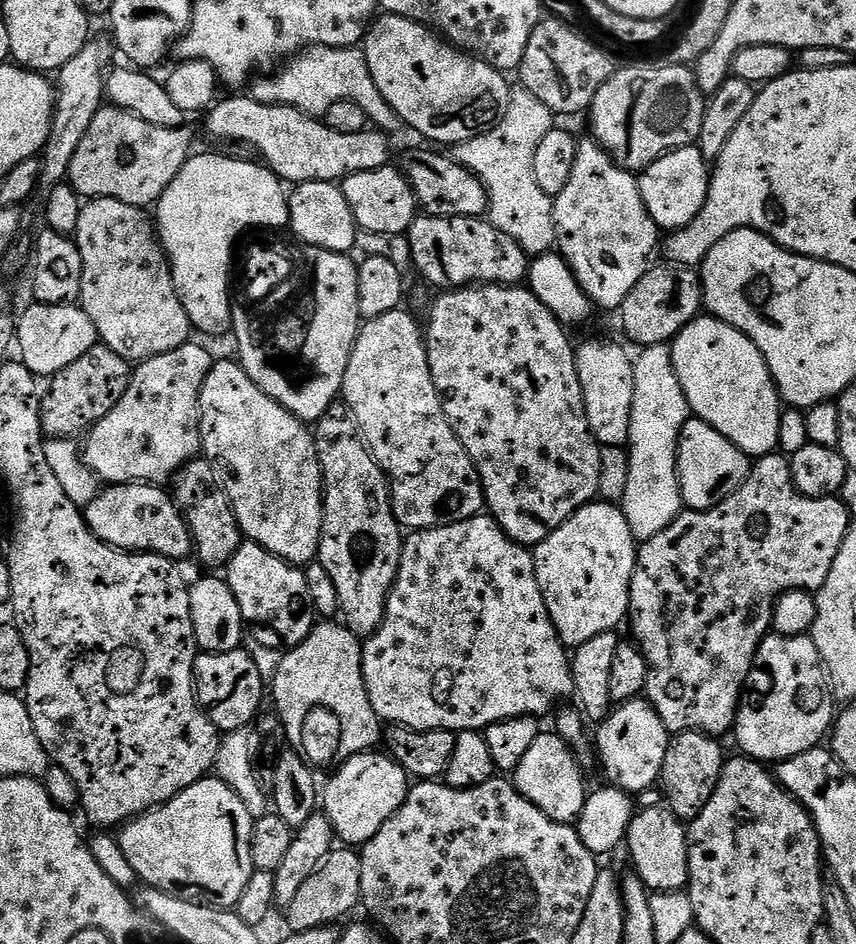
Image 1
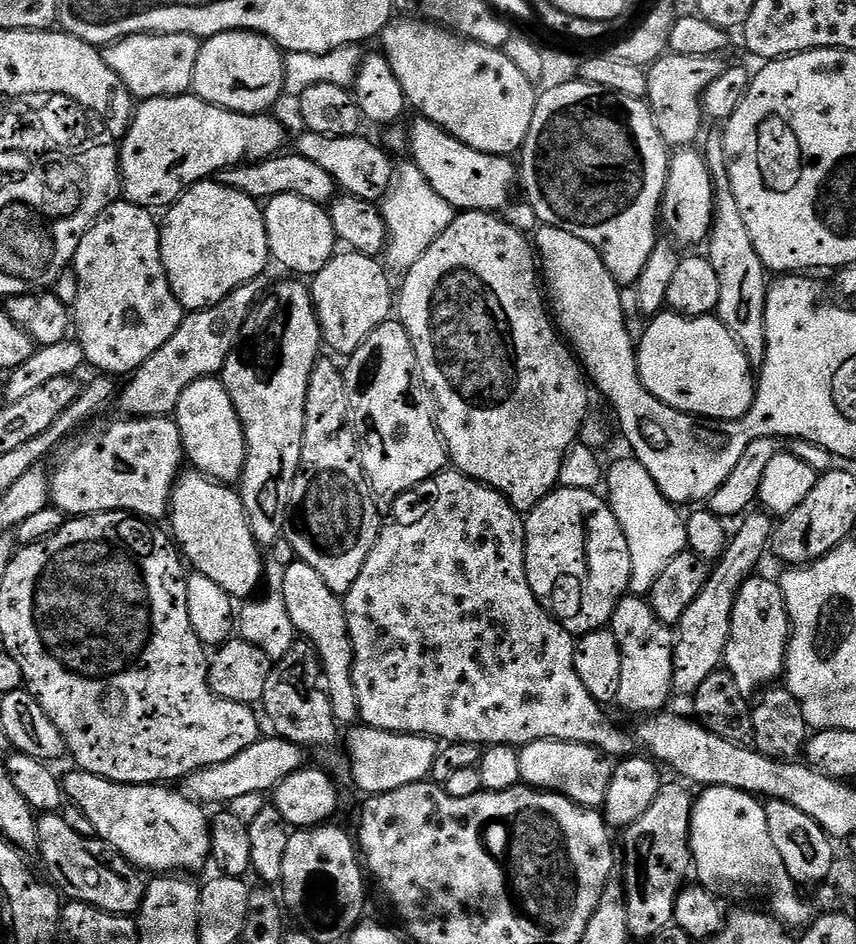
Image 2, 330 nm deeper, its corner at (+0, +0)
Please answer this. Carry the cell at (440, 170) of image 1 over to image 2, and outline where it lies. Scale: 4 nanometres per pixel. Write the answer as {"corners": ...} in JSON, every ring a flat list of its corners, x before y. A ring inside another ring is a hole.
{"corners":[[301,131,296,140,295,155,314,162,321,170,326,170,341,193,356,196,359,200,369,202,383,201,385,194,394,179,393,157,383,147,380,148,364,134,354,136,327,136],[392,159,392,160,391,160]]}

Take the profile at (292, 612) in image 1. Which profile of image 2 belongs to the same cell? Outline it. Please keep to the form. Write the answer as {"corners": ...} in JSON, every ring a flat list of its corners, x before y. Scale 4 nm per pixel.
{"corners":[[188,470,176,481,172,492,171,535,183,559,210,582,218,582,234,598,251,597,264,576,262,546,250,530,248,515,235,487,210,480,195,470]]}

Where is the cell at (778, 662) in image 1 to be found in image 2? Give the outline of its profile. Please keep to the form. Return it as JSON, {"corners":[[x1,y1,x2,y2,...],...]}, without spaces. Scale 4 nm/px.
{"corners":[[763,574,751,576,738,590,734,614,730,622,730,642,724,651,723,667,732,675,738,690,751,697,765,686,772,686,785,675,790,639,788,607,784,592,775,579,767,580]]}

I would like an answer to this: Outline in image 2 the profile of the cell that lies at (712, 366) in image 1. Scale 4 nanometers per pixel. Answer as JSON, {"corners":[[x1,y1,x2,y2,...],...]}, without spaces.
{"corners":[[665,310,647,321,648,329,644,337,639,337,636,349,636,361,640,371,640,380,666,406,677,408,680,412,689,412,692,416,708,422,727,422,740,420,750,410,756,396,754,369,749,364,740,343,733,338,730,330,715,315,689,318,677,316,671,310]]}

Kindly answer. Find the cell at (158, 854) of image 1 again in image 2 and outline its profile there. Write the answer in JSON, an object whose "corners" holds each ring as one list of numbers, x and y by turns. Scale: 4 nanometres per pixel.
{"corners":[[72,770,72,773,70,773,68,777,65,775,62,783,64,785,65,797,67,797,71,803,76,804,78,806,78,810,82,810,82,814,86,814,86,818,90,818,90,822,96,831,96,836,101,840,104,840,105,843,107,843,109,847,113,848,114,851,123,855,125,859,127,859,129,863,137,869,143,870,145,873,147,873,146,871,152,872,148,874,196,874,192,872,198,871,204,863,209,863,212,855,212,829,210,827,209,813,204,813,207,811,205,811,205,809,201,807,197,801,189,798,189,796,183,791,177,790,177,792,171,792,171,790,168,789,171,787,157,786,154,784,138,784,135,786,130,784,119,784,113,780,102,778,98,774,90,774,89,772,82,772,79,770]]}

